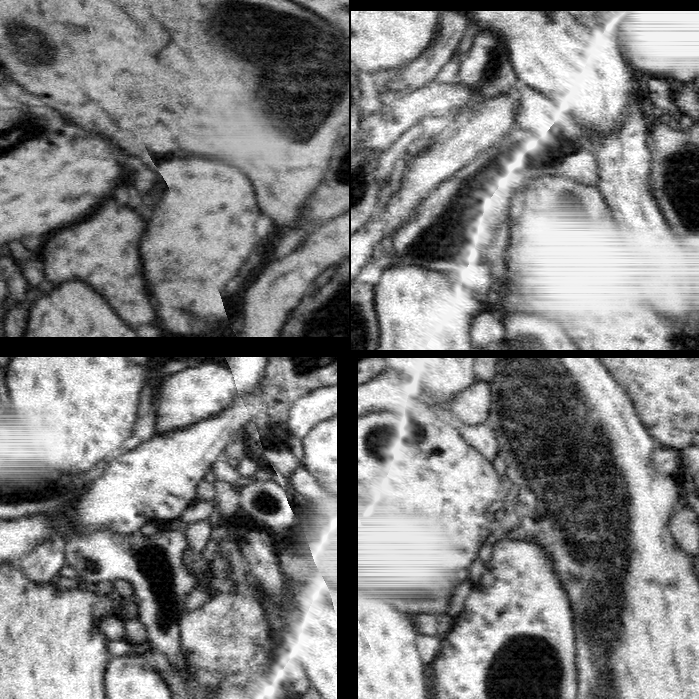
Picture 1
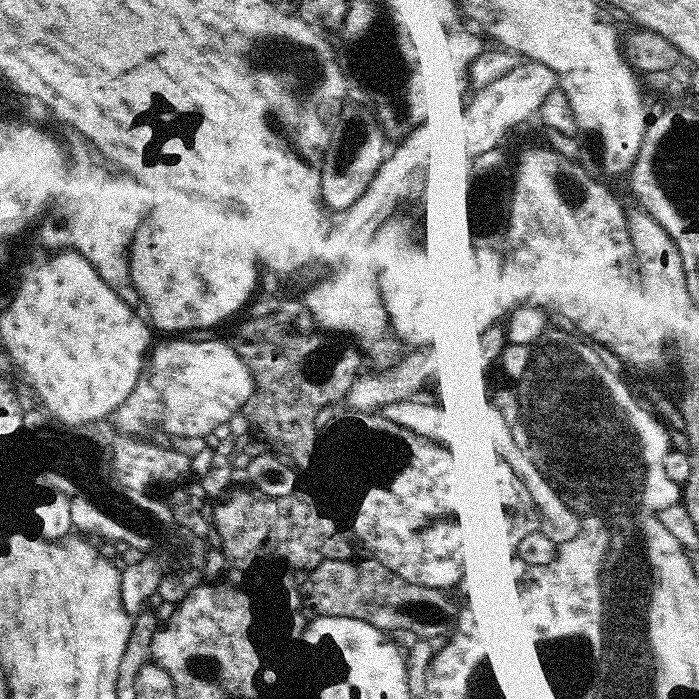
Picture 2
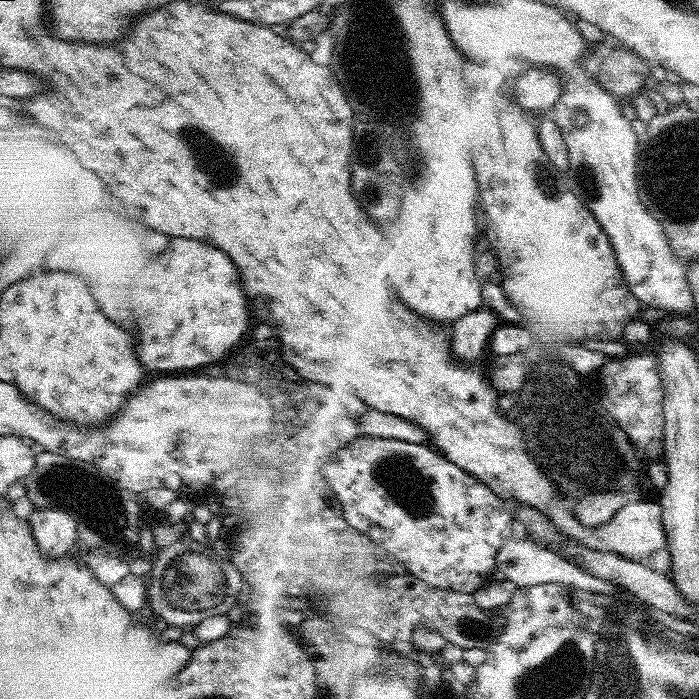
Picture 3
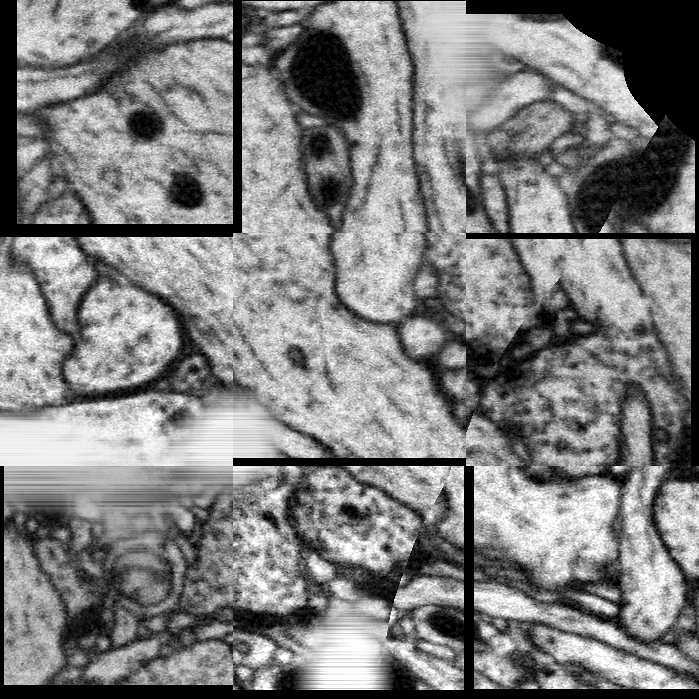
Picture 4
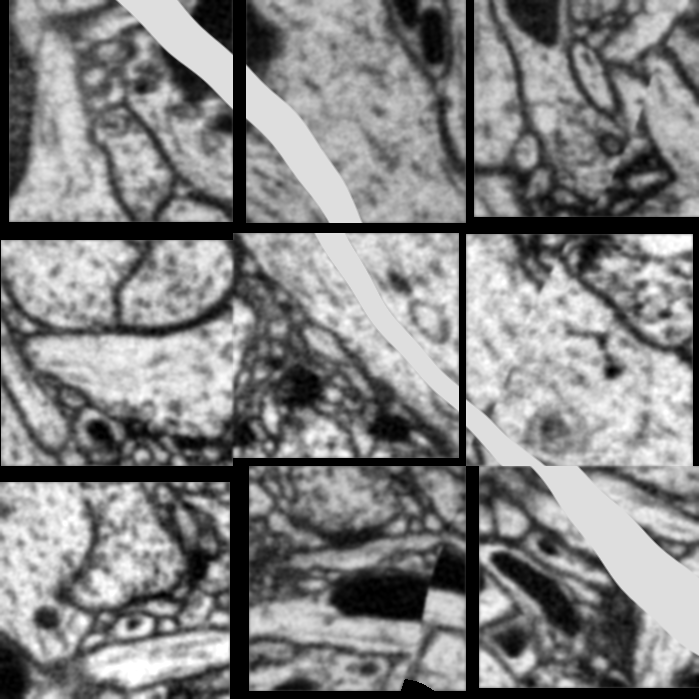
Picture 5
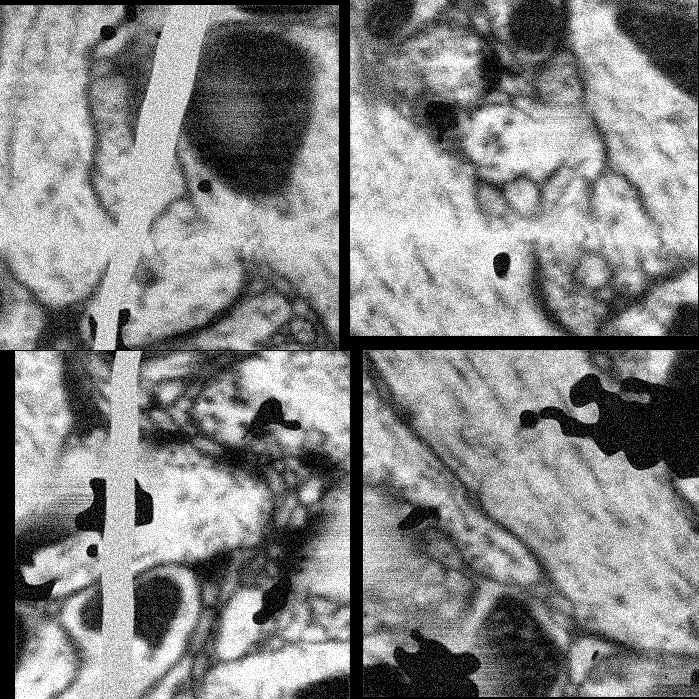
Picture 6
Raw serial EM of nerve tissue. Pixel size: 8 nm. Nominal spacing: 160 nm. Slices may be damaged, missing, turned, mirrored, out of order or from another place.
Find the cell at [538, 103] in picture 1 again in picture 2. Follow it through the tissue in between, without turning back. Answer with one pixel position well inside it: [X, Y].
[555, 111]

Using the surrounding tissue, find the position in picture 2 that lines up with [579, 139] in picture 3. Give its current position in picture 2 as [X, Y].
[591, 118]

